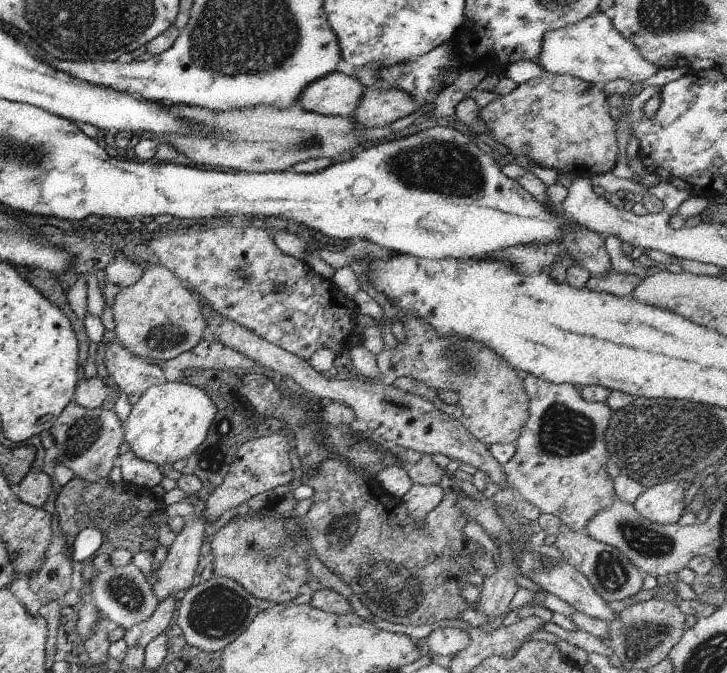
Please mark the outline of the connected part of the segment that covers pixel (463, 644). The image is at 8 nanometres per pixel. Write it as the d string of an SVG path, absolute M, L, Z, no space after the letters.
M444 627L433 630L425 643L425 651L442 656L454 656L464 650L471 641L470 632L457 627Z

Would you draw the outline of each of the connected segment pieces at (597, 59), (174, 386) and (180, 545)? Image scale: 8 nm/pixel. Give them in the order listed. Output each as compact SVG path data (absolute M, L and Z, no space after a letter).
M600 11L572 26L548 31L543 36L542 50L538 65L548 73L570 75L599 86L608 86L622 79L630 81L634 87L661 69L646 60L640 49L622 36L611 19Z
M166 382L151 386L141 395L140 400L131 406L126 426L124 426L125 439L130 445L131 452L146 462L157 464L174 464L188 458L204 442L210 430L213 418L217 413L216 404L204 389L182 382Z
M196 512L187 518L185 528L176 534L177 537L169 546L165 561L156 570L156 583L151 586L159 603L191 587L201 561L200 548L205 524L201 512Z

